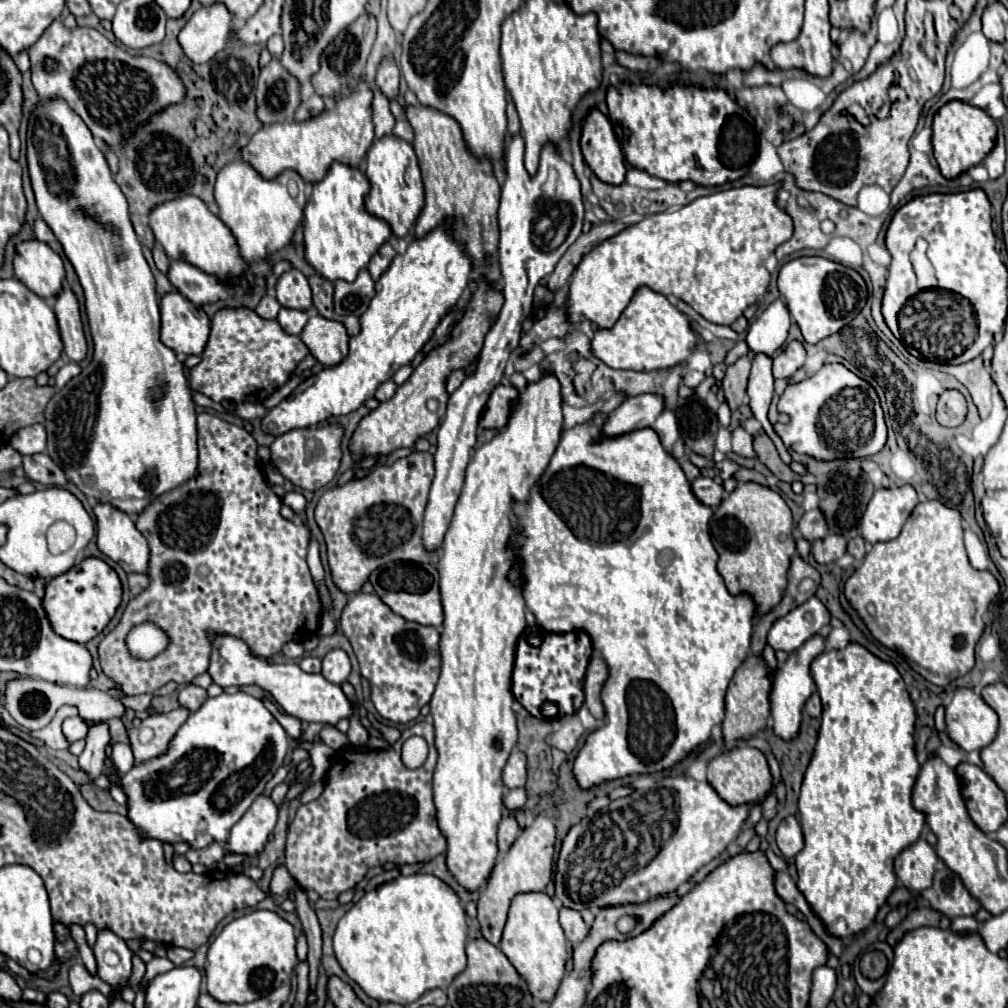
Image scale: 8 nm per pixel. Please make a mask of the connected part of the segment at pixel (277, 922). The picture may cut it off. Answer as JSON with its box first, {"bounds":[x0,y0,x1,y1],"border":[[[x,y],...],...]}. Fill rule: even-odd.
{"bounds":[205,911,295,1003],"border":[[[253,911],[233,919],[209,947],[205,965],[205,989],[219,1003],[249,1003],[269,995],[295,969],[295,931],[273,911]]]}

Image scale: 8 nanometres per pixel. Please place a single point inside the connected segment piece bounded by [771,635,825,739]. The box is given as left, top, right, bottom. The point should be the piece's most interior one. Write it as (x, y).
(792, 686)

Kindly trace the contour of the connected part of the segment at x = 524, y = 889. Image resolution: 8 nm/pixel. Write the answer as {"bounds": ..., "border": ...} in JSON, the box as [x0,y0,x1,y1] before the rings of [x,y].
{"bounds":[477,813,555,945],"border":[[[539,813],[529,827],[521,831],[521,835],[515,839],[507,855],[495,865],[485,891],[481,893],[477,901],[477,919],[481,923],[483,937],[497,945],[501,941],[501,933],[507,921],[509,903],[517,893],[529,893],[529,891],[545,891],[547,883],[551,881],[553,873],[553,853],[555,853],[555,823],[547,815]]]}

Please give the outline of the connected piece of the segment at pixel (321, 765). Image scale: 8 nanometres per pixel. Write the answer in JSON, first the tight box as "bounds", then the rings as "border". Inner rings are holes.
{"bounds":[301,743,333,785],"border":[[[301,743],[301,747],[305,747],[309,751],[309,757],[313,763],[313,775],[309,778],[309,785],[313,785],[325,777],[333,749],[327,747],[325,743]]]}

